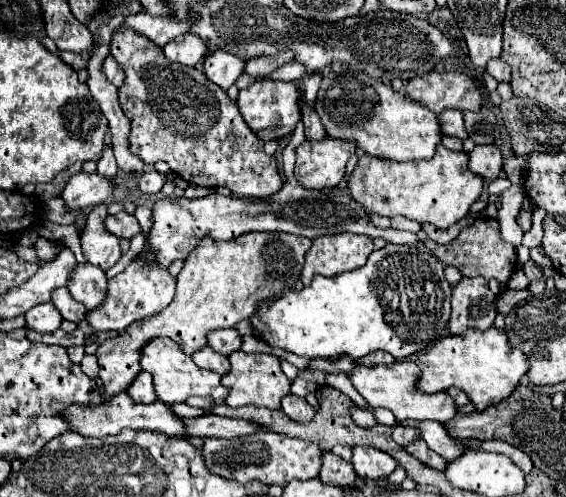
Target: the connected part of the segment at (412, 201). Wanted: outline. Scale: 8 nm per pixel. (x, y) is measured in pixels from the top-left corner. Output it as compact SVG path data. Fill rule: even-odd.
M444 145L436 149L436 155L428 161L390 161L372 159L364 155L358 159L356 169L348 179L352 197L370 213L396 217L404 215L418 223L432 223L438 229L448 229L470 213L470 205L484 191L484 177L478 177L468 169L468 155L464 151L450 151Z

